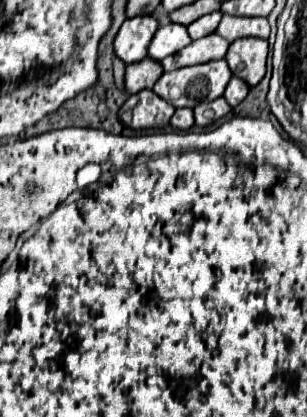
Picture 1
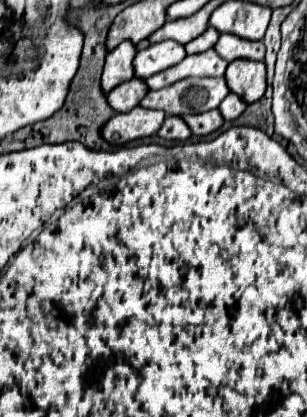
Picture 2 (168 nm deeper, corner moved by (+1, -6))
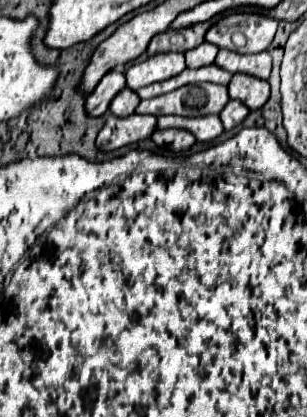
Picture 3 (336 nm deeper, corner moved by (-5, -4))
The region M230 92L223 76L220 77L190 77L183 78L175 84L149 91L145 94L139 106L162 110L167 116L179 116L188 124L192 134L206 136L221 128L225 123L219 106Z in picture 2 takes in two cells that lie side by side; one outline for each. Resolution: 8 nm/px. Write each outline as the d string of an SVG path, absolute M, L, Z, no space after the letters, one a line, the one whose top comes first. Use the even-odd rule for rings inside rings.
M223 76L183 78L165 88L149 91L139 106L162 110L167 116L181 117L219 109L229 92Z
M212 109L209 112L198 114L184 114L181 116L188 124L192 134L196 136L206 136L221 128L225 123L219 109Z

